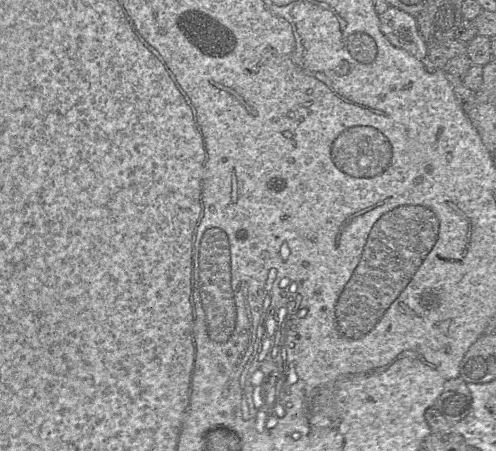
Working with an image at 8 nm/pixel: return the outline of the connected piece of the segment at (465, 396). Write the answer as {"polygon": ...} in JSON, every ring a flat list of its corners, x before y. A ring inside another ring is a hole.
{"polygon":[[460,377,446,381,434,407,452,426,462,421,472,407,467,383]]}

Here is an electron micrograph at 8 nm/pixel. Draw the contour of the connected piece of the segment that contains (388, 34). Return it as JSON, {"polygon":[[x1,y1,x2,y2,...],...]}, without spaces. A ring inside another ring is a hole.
{"polygon":[[389,6,379,15,380,30,389,42,407,51,415,58,426,61,428,45,420,35,416,17]]}

